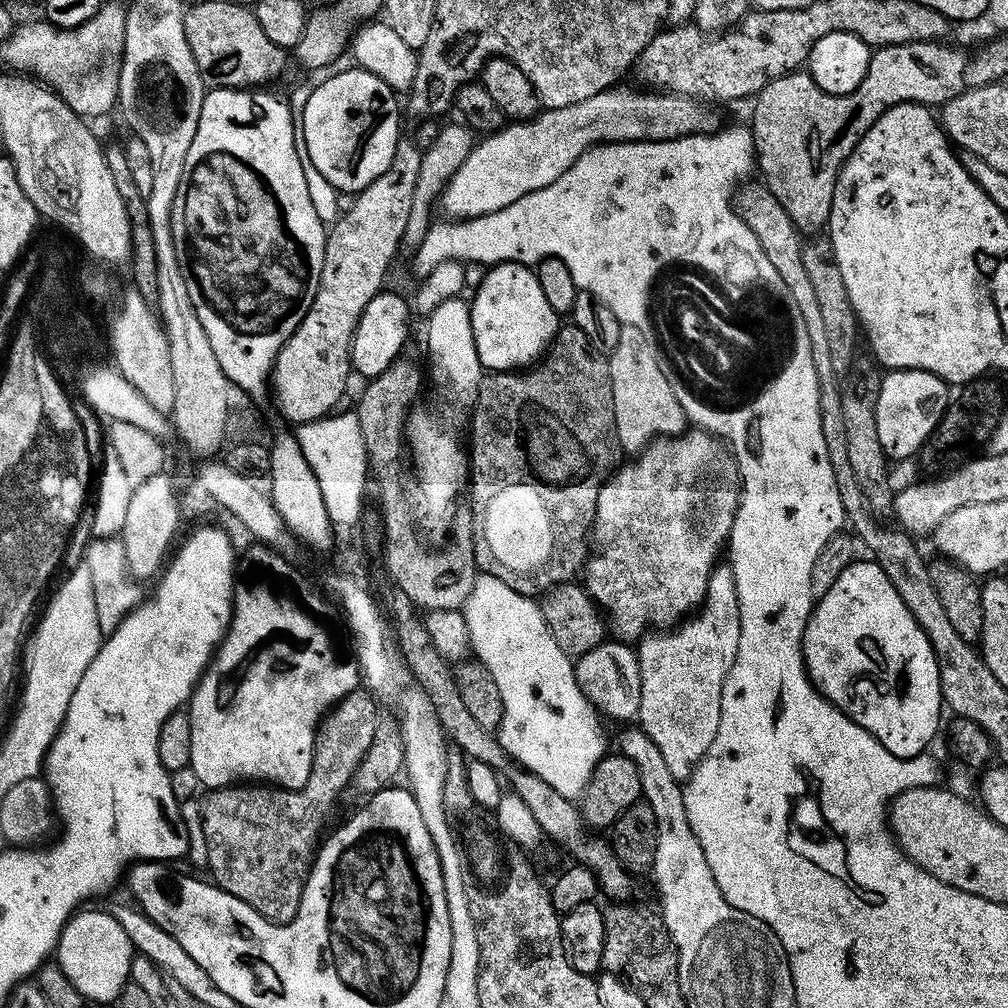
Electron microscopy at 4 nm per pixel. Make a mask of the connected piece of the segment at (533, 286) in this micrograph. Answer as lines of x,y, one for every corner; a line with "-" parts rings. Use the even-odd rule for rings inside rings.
494,264
485,272
488,273
477,286
476,297
470,300
478,358
488,370
523,369
551,344
558,331
558,314
546,302
546,294
542,294
542,286
538,286
536,273
529,265

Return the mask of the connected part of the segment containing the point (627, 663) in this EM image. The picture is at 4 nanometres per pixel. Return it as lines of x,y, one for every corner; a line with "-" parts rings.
605,642
582,654
574,664
576,681
585,697
612,720
632,722
640,714
640,657
628,642

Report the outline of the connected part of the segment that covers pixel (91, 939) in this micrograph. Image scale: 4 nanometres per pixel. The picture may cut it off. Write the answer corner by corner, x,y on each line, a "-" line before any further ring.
80,910
73,913
60,932
54,956
57,967
89,1003
115,1003
130,982
133,944
120,922
106,910

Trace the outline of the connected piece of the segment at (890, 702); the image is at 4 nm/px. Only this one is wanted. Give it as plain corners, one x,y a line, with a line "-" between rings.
871,559
859,560
848,564
846,570
834,578
834,586
815,601
804,631
804,666
816,689
855,724
862,726
862,730
882,742
890,754
898,758
919,756
940,728
942,701
938,662
922,626
906,608
890,578

